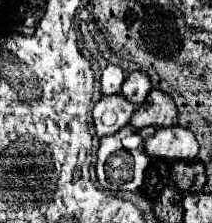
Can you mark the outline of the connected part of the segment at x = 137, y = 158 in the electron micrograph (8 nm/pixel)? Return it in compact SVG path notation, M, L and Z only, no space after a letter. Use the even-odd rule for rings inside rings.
M125 125L119 133L101 137L97 151L97 181L103 189L111 191L135 191L143 185L149 155L143 147L135 151L123 151L121 139L131 135L133 127ZM127 157L127 161L123 161Z

